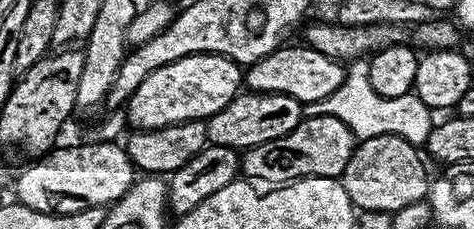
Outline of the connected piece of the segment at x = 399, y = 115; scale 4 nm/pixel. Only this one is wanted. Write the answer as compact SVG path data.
M365 62L354 63L345 73L343 86L339 86L335 94L308 105L307 112L310 116L339 118L339 122L350 128L358 141L375 138L379 134L395 134L399 138L407 138L407 142L421 146L428 141L435 123L434 113L415 94L399 98L383 98L375 94L371 87L369 65Z

